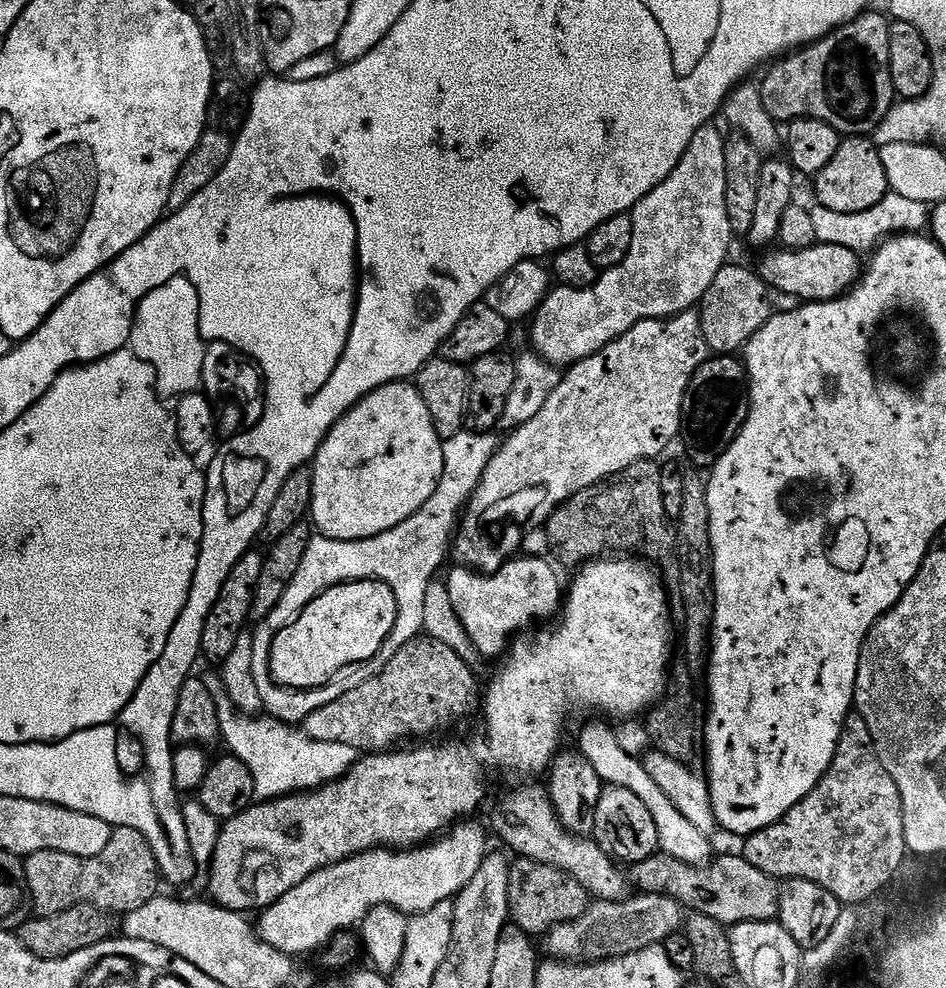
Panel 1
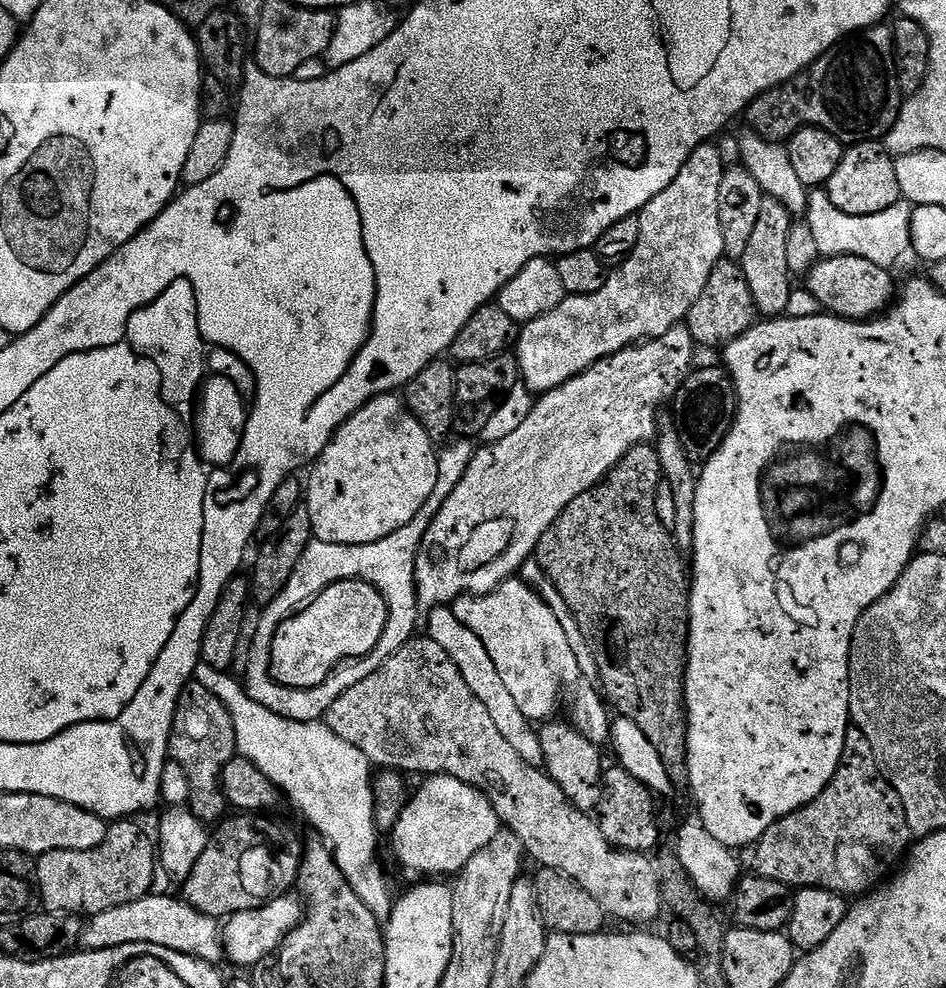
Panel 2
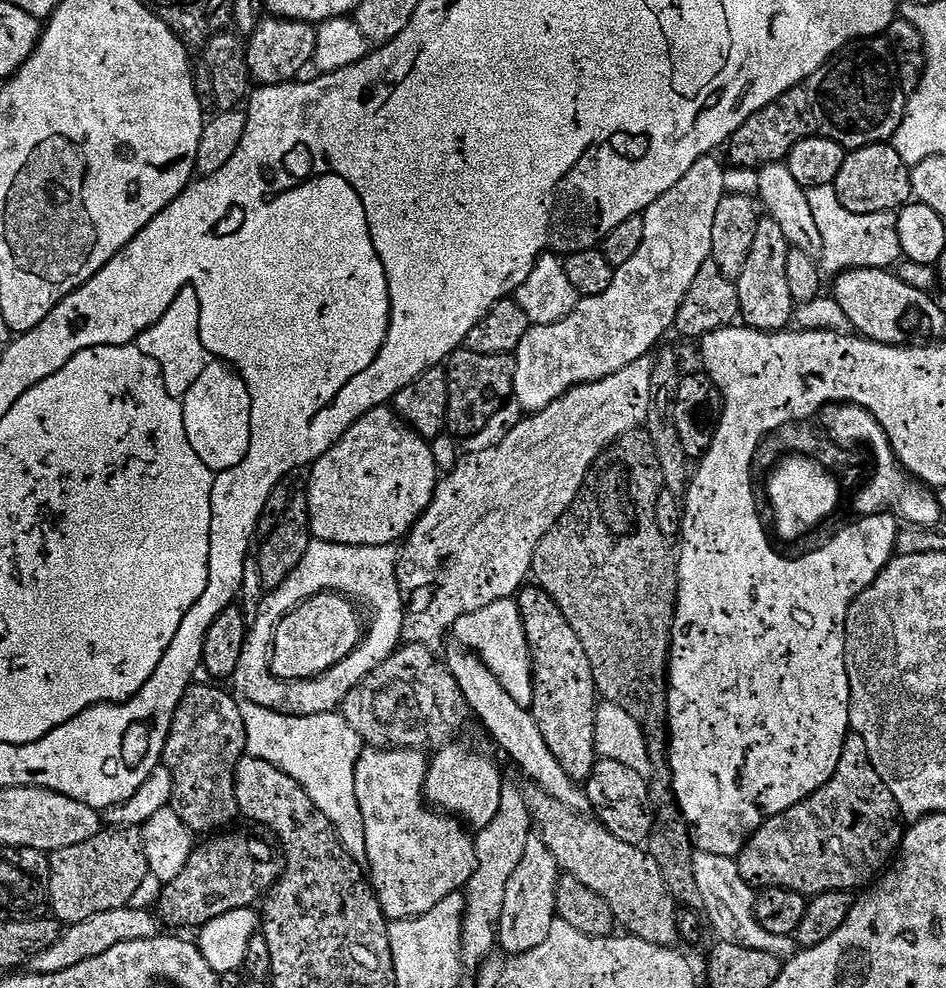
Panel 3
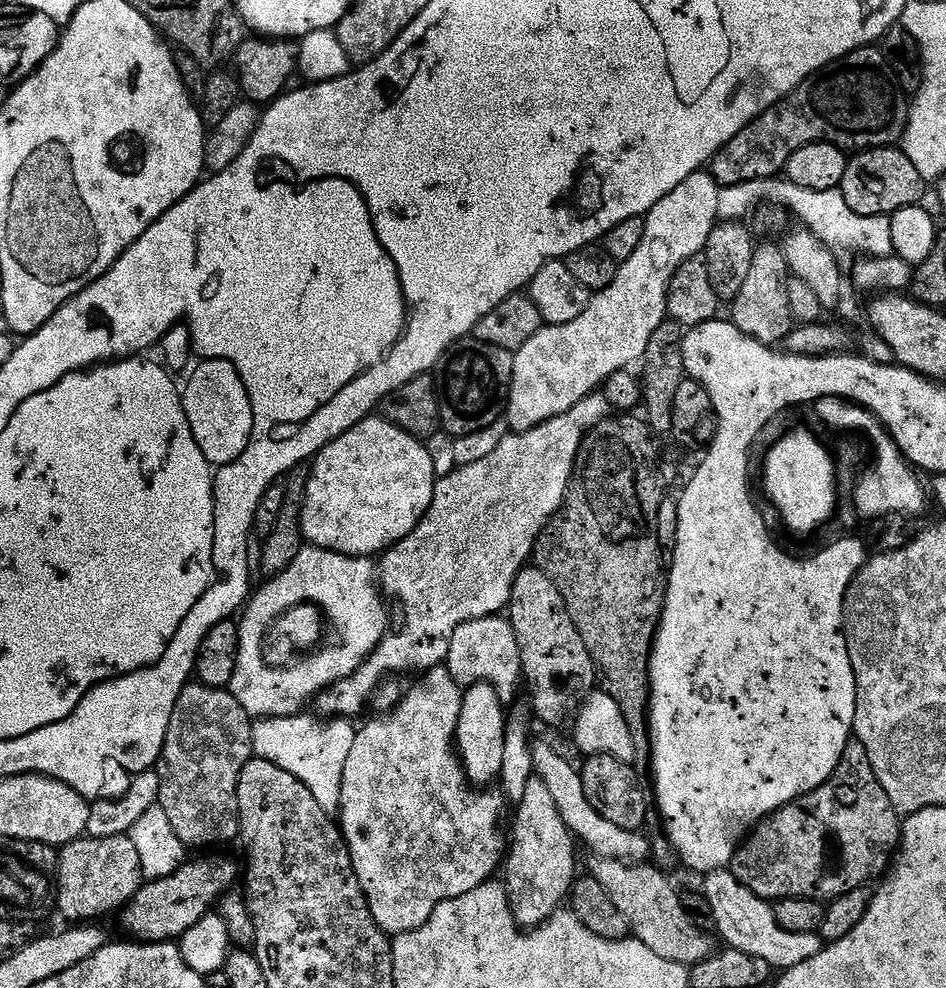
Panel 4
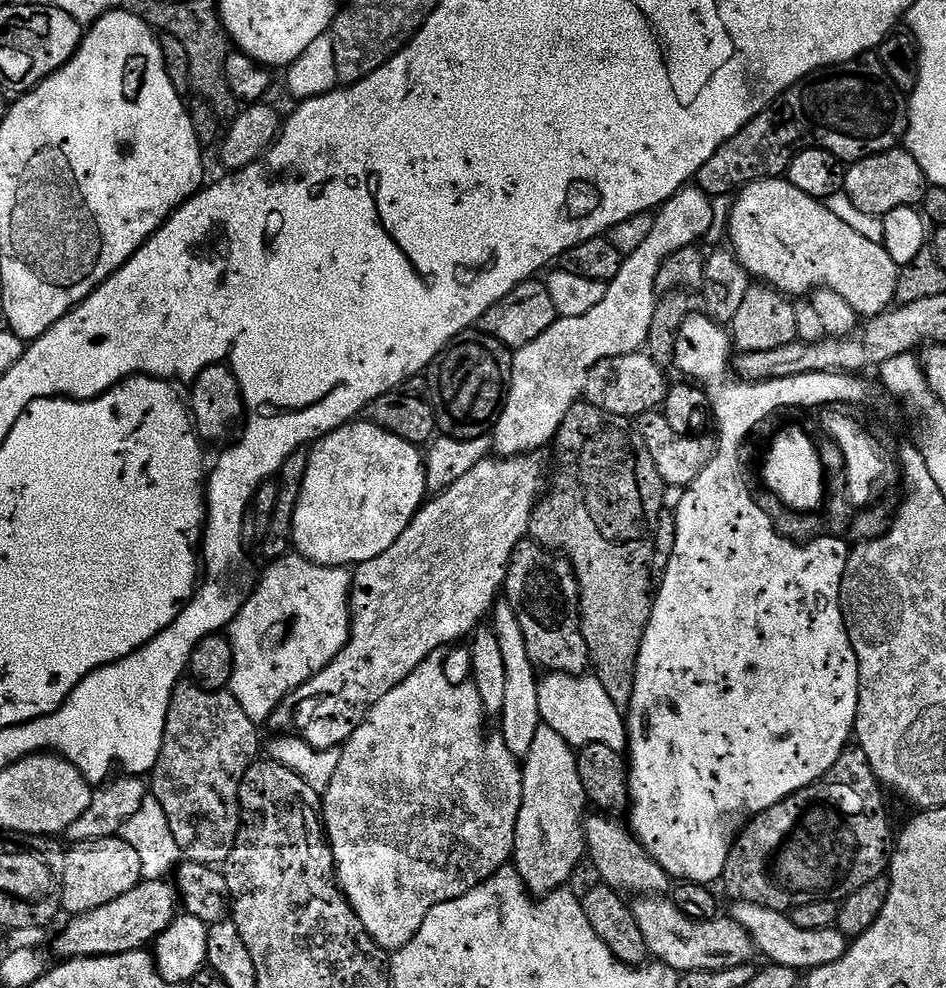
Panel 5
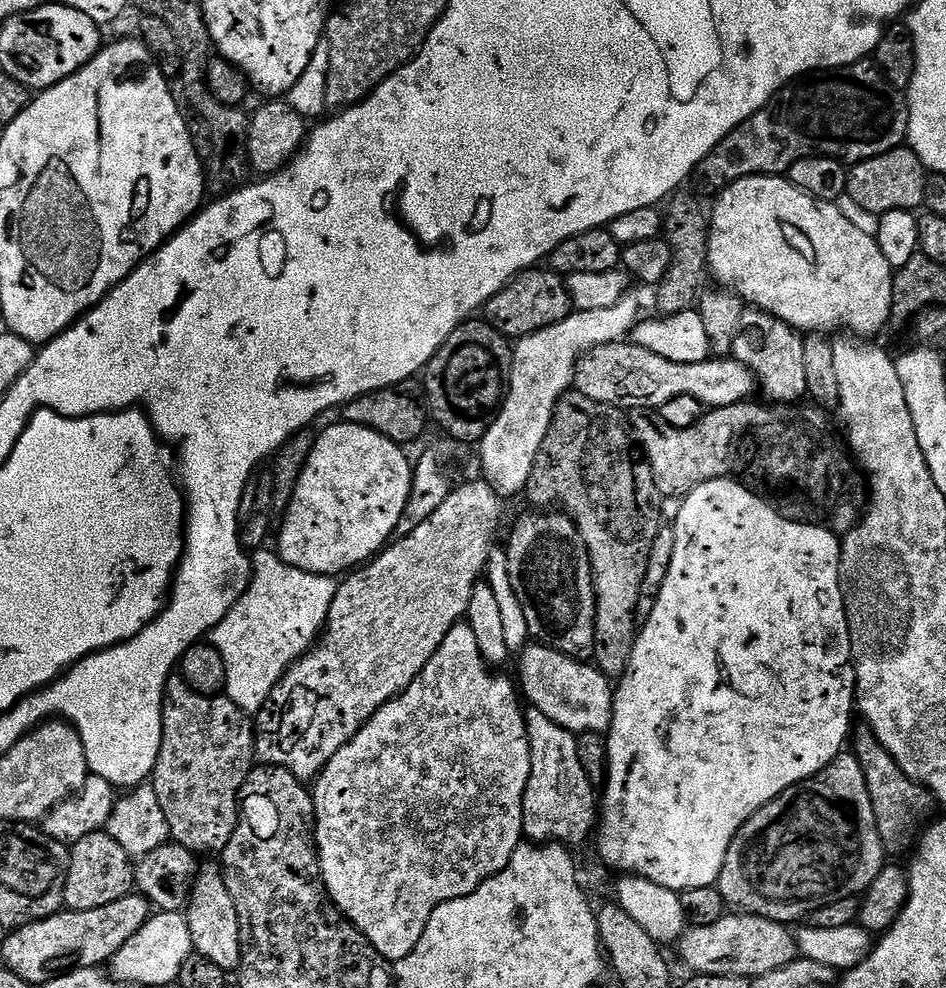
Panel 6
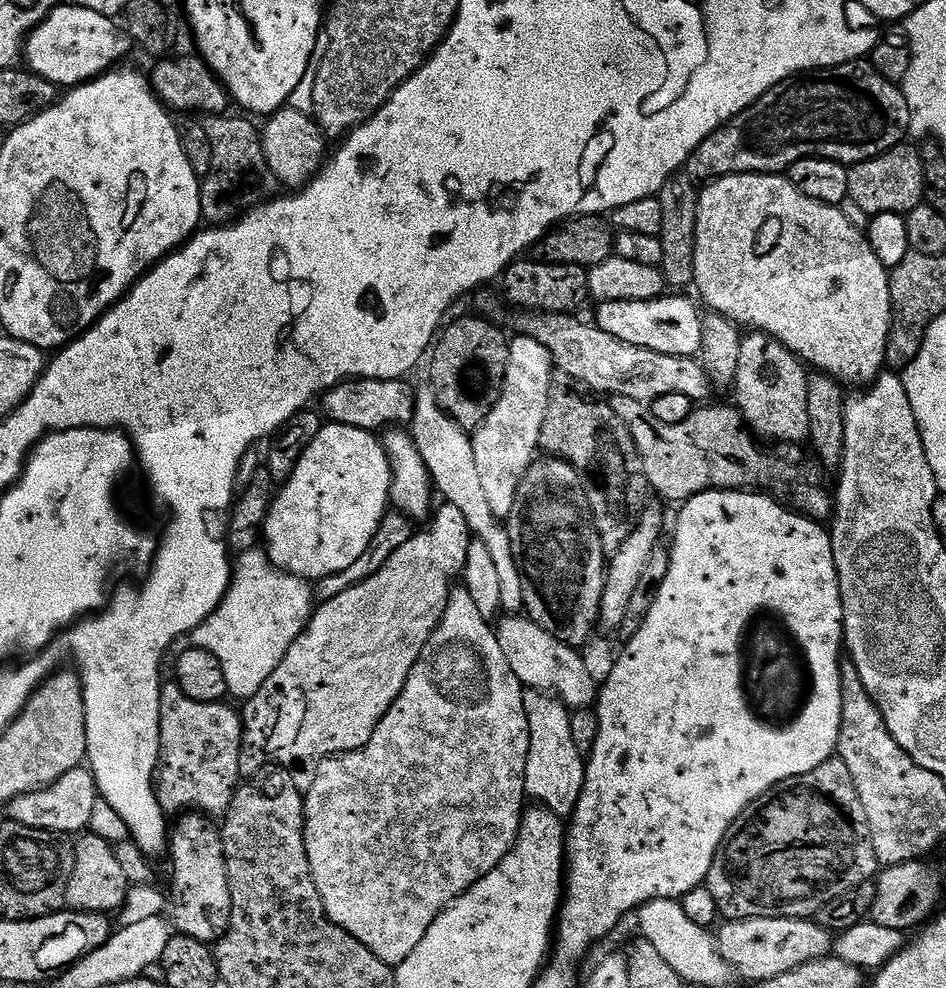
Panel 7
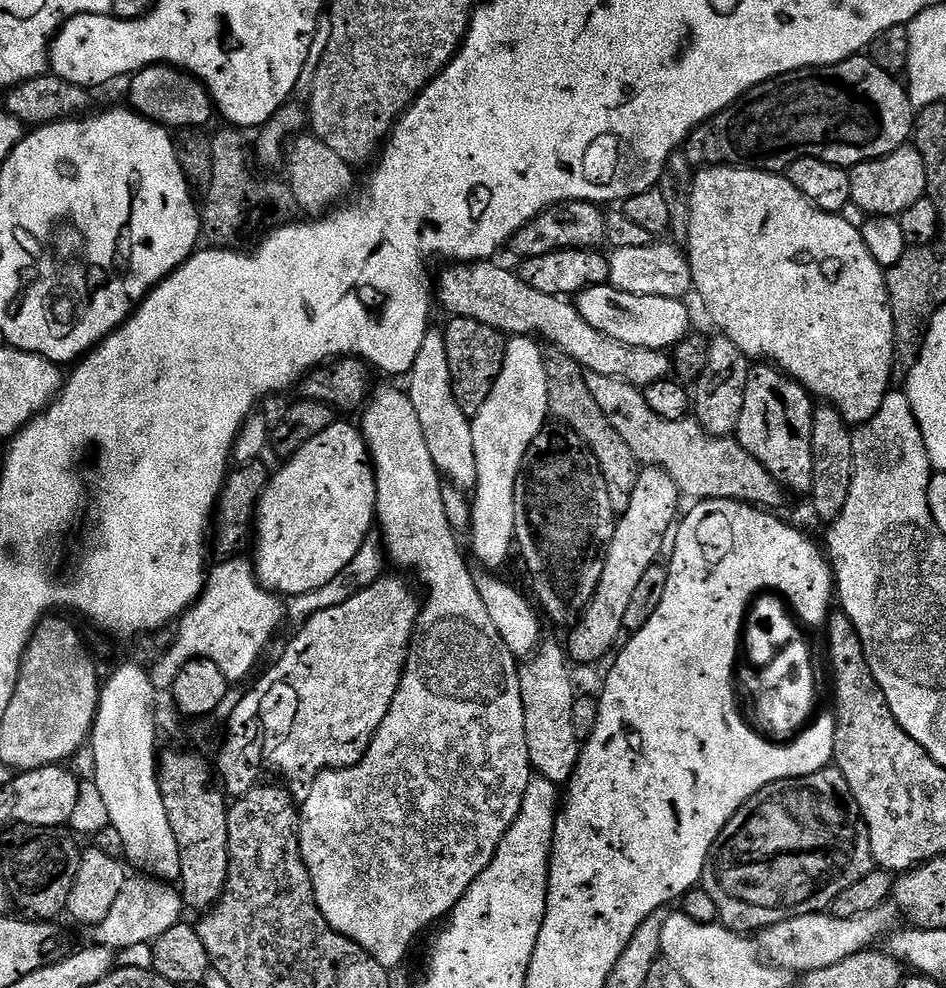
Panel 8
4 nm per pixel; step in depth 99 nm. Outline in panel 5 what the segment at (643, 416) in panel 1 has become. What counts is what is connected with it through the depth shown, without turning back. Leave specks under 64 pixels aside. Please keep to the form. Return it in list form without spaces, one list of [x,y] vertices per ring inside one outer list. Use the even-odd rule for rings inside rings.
[[[529,454],[511,458],[489,458],[478,462],[478,466],[474,466],[474,470],[470,470],[470,474],[464,475],[463,478],[458,478],[458,482],[454,482],[454,486],[450,486],[445,492],[433,495],[425,503],[420,511],[416,513],[407,530],[400,535],[398,542],[394,542],[394,546],[390,546],[390,550],[386,550],[386,554],[378,554],[378,558],[370,558],[370,562],[355,565],[352,572],[352,594],[350,597],[352,626],[346,646],[337,656],[333,656],[331,660],[327,661],[313,675],[312,679],[306,681],[302,687],[296,689],[292,695],[287,696],[277,706],[276,712],[272,715],[270,721],[271,727],[281,728],[279,730],[281,733],[288,734],[293,731],[291,729],[293,724],[296,727],[296,730],[294,730],[295,735],[303,739],[311,747],[317,749],[339,749],[351,738],[354,730],[358,730],[358,726],[363,724],[368,716],[368,711],[382,698],[386,698],[386,694],[390,690],[394,690],[394,686],[401,684],[413,670],[419,668],[421,662],[427,656],[437,655],[441,650],[463,641],[460,640],[463,636],[465,638],[471,637],[476,629],[481,627],[483,620],[480,619],[483,616],[485,619],[491,613],[498,597],[501,595],[504,580],[508,576],[508,564],[512,561],[514,550],[518,547],[521,540],[529,535],[528,527],[532,521],[532,512],[535,510],[546,488],[546,472],[544,476],[544,464],[539,460],[540,458],[539,455]]]

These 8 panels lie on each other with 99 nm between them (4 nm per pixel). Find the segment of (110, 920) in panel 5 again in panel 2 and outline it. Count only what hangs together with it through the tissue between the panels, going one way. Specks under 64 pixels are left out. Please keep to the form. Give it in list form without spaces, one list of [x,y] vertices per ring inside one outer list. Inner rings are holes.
[[[264,814],[232,815],[215,829],[217,832],[211,833],[202,858],[198,858],[194,870],[190,870],[182,884],[183,899],[194,910],[217,918],[261,908],[280,896],[289,895],[300,875],[302,840],[290,825],[267,820]]]

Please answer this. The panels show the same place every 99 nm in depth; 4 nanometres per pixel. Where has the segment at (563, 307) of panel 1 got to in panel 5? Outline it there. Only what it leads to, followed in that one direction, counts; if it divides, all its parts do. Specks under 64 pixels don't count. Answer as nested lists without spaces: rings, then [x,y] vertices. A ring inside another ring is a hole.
[[[695,186],[674,193],[655,213],[654,231],[634,254],[624,257],[618,278],[608,284],[606,294],[590,314],[558,318],[546,334],[534,338],[525,348],[515,349],[508,395],[494,429],[494,448],[501,457],[539,453],[553,443],[566,414],[584,396],[588,375],[606,358],[639,352],[648,343],[650,322],[658,293],[658,270],[670,254],[703,241],[714,222],[712,200]]]

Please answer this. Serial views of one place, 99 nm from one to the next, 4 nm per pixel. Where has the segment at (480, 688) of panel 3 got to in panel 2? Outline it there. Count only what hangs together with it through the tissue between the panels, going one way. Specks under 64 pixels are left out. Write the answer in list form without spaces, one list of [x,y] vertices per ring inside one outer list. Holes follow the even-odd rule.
[[[437,606],[431,609],[427,616],[427,639],[438,642],[438,646],[442,646],[446,654],[450,654],[454,666],[458,666],[458,671],[462,673],[462,678],[466,678],[466,686],[470,686],[470,690],[480,699],[482,706],[490,710],[490,718],[494,718],[494,723],[498,725],[498,731],[506,737],[506,742],[510,742],[510,746],[514,746],[514,750],[518,750],[518,754],[526,762],[543,765],[544,755],[539,731],[534,727],[533,721],[528,720],[526,714],[522,714],[522,710],[518,710],[514,697],[502,682],[502,677],[498,675],[498,669],[495,668],[486,646],[482,646],[478,634],[474,634],[470,626],[462,626],[462,622],[454,618],[454,610],[450,606]]]

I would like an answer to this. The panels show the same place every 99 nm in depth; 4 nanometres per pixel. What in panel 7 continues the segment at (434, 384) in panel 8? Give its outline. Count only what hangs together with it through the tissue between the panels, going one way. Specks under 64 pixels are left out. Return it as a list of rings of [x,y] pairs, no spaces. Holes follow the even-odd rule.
[[[422,387],[416,393],[414,418],[410,425],[412,441],[418,446],[418,454],[422,454],[422,462],[426,462],[426,470],[432,479],[432,485],[437,493],[440,492],[443,503],[455,506],[466,518],[468,529],[475,539],[480,540],[490,550],[494,557],[494,566],[498,569],[498,578],[502,581],[501,609],[508,614],[524,612],[524,595],[522,582],[524,577],[520,574],[520,567],[512,553],[512,543],[508,537],[507,527],[502,523],[501,517],[490,510],[490,501],[482,487],[478,475],[478,462],[474,459],[474,446],[469,429],[458,426],[450,414],[441,406],[431,387]]]

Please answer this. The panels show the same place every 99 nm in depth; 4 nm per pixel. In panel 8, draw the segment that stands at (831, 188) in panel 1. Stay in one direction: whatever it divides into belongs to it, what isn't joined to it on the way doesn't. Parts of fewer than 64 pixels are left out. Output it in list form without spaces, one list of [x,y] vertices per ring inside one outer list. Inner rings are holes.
[[[905,146],[877,160],[867,160],[861,164],[856,164],[849,171],[848,177],[850,178],[852,202],[860,206],[868,216],[895,216],[899,218],[903,212],[910,210],[910,206],[914,206],[914,202],[925,199],[928,191],[926,162],[915,146]]]

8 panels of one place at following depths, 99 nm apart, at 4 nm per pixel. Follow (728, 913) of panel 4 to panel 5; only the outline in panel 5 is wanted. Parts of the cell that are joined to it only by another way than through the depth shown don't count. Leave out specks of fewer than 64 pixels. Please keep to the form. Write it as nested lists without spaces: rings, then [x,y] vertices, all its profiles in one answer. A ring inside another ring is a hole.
[[[745,900],[733,905],[730,912],[731,919],[737,920],[747,930],[757,946],[759,955],[761,957],[764,955],[768,959],[765,961],[772,964],[781,964],[797,970],[811,970],[830,966],[830,962],[838,962],[838,958],[848,953],[849,937],[843,936],[840,929],[835,926],[822,930],[798,930],[798,926],[794,926],[791,915],[775,912]]]

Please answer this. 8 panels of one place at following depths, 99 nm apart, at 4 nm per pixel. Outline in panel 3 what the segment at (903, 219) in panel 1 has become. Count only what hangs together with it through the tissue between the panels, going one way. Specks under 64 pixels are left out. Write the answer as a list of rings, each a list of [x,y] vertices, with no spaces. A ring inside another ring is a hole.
[[[830,184],[807,189],[807,198],[810,210],[813,211],[814,222],[821,231],[823,250],[820,255],[820,265],[825,275],[837,276],[852,268],[889,269],[903,257],[895,213],[853,214],[842,206],[835,185]]]

